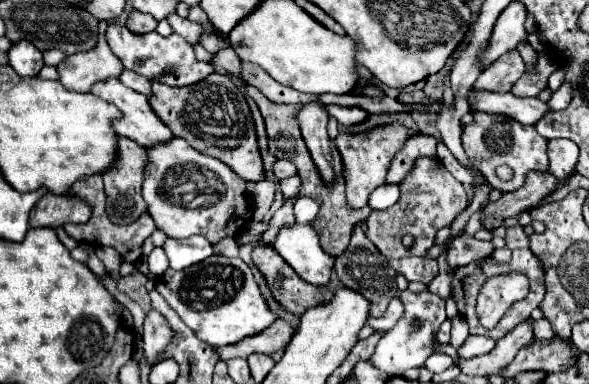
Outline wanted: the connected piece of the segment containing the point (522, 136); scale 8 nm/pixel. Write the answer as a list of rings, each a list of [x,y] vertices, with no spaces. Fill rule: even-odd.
[[[475,112],[473,122],[463,128],[461,134],[463,148],[471,162],[485,174],[487,184],[501,192],[513,192],[525,184],[527,172],[549,172],[549,158],[547,158],[547,138],[543,138],[535,126],[523,126],[517,120],[505,114],[487,114]],[[499,164],[507,164],[513,170],[513,180],[503,182],[497,178],[495,168]]]

